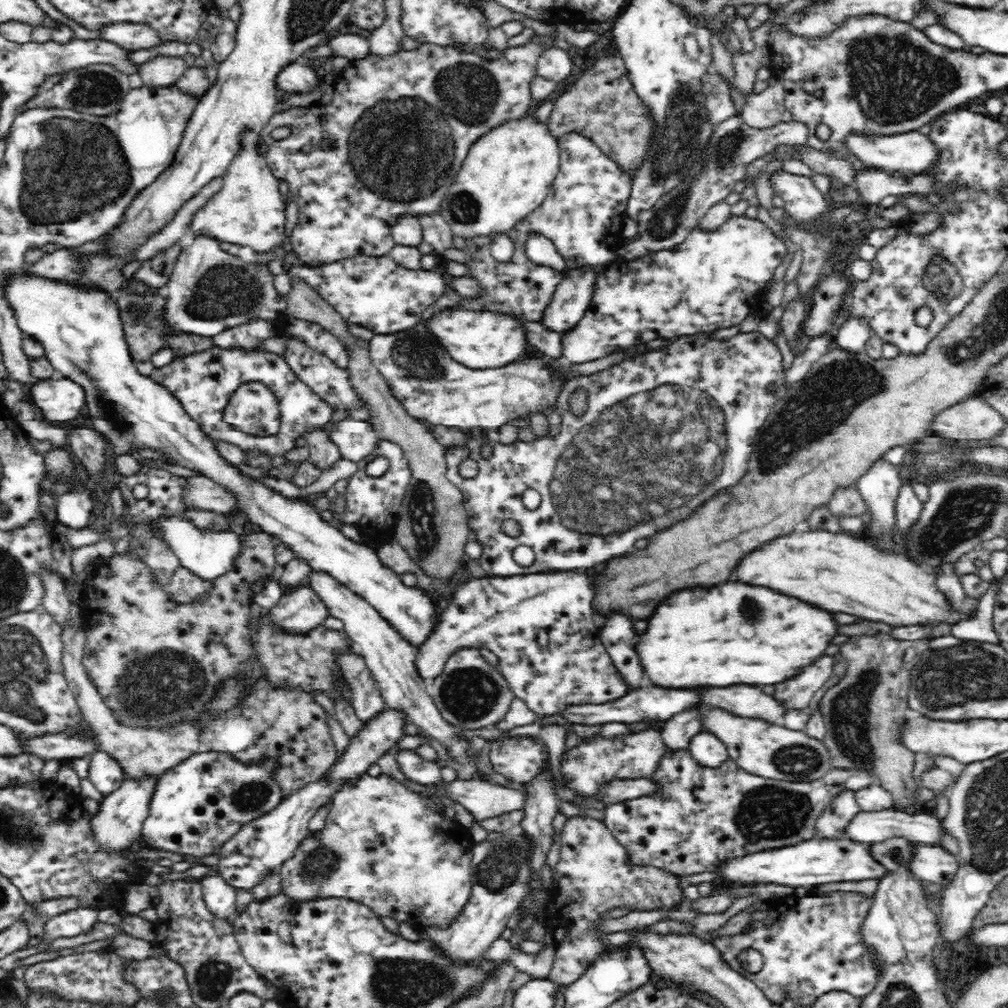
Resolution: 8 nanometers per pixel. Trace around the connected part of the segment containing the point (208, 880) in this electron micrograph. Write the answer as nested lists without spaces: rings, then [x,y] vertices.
[[[216,871],[200,878],[199,883],[204,899],[212,911],[222,917],[235,917],[236,888],[226,883],[226,880]]]

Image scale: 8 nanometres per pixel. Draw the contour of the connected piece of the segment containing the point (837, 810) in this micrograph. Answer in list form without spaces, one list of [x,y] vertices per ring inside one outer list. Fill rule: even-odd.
[[[841,792],[814,822],[814,839],[849,839],[848,826],[861,812],[853,792]]]

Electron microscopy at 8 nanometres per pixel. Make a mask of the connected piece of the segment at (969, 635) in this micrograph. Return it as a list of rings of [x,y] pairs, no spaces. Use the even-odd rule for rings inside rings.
[[[995,578],[978,599],[978,609],[974,612],[974,616],[954,622],[951,625],[951,635],[962,640],[1000,643],[993,628],[993,611],[997,591],[997,578]]]

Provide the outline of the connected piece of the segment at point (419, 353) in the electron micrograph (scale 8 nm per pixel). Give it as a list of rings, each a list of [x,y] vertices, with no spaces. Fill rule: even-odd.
[[[422,322],[412,328],[404,328],[394,335],[375,335],[369,342],[369,352],[374,366],[384,375],[390,395],[405,410],[405,414],[412,418],[424,420],[434,425],[456,426],[469,429],[478,427],[481,430],[500,428],[514,415],[536,411],[548,412],[554,405],[554,398],[560,392],[561,380],[551,380],[542,360],[522,360],[512,362],[500,368],[469,368],[453,359],[442,349],[434,337],[425,331]]]

